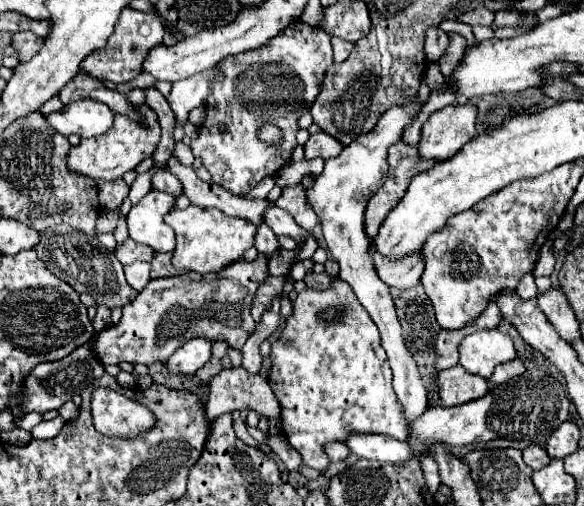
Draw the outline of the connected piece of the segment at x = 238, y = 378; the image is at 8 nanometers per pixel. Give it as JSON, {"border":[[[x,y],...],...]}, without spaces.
{"border":[[[228,367],[222,369],[216,377],[212,377],[212,381],[208,383],[208,401],[206,401],[206,417],[208,421],[214,421],[216,417],[220,417],[222,413],[228,411],[256,411],[258,415],[270,419],[270,417],[278,417],[280,413],[280,405],[276,401],[276,395],[272,393],[268,381],[262,375],[254,375],[248,373],[244,367]]]}

